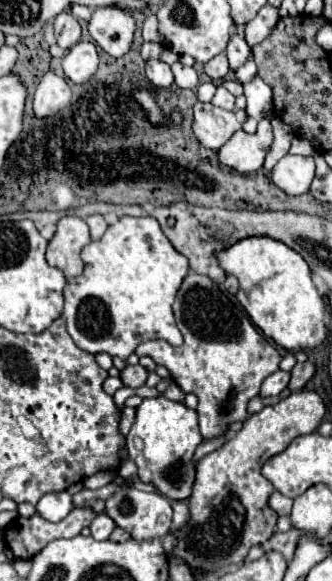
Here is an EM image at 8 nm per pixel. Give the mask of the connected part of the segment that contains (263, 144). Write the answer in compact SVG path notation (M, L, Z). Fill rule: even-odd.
M261 121L257 133L249 135L245 131L237 131L221 149L219 161L239 173L255 173L263 167L265 153L269 149L269 141L273 141L273 131L269 121Z

